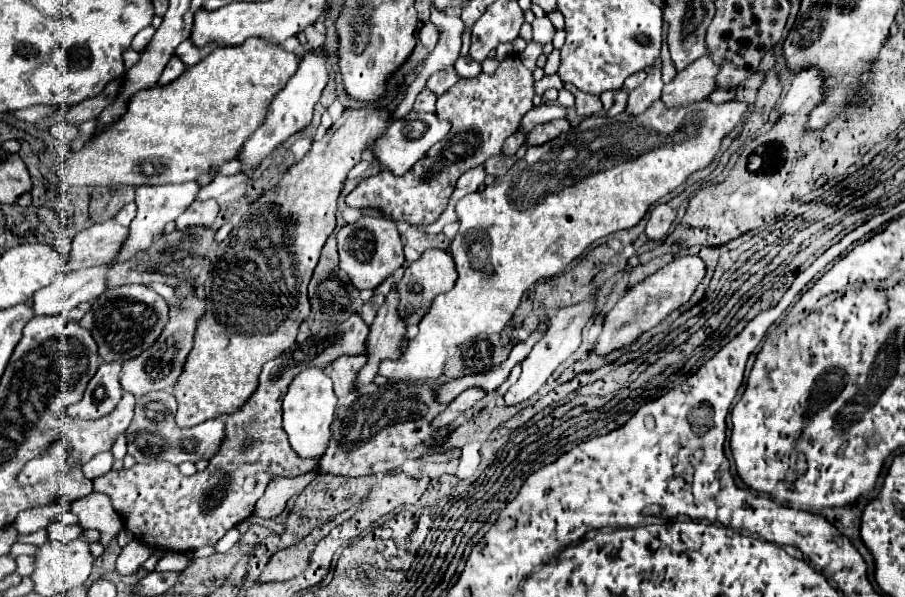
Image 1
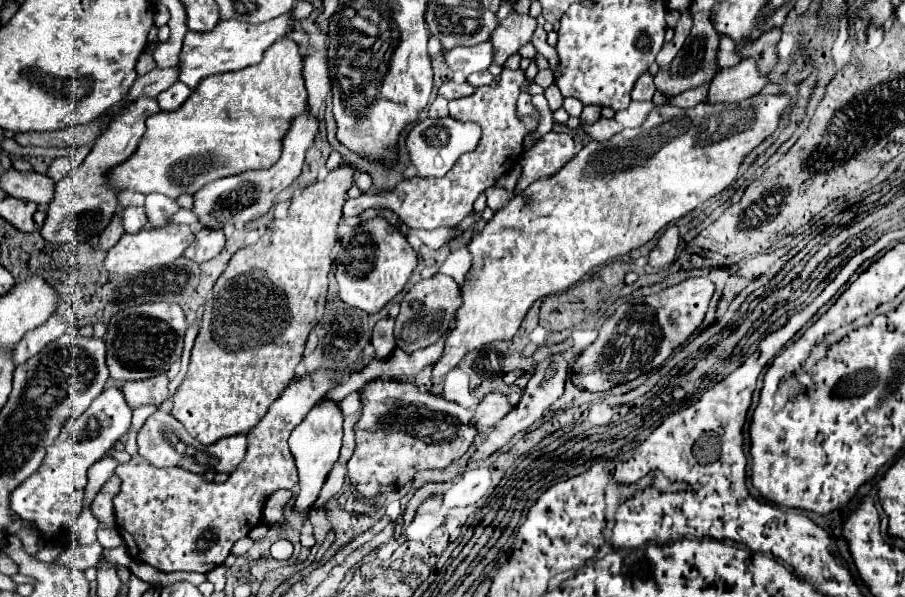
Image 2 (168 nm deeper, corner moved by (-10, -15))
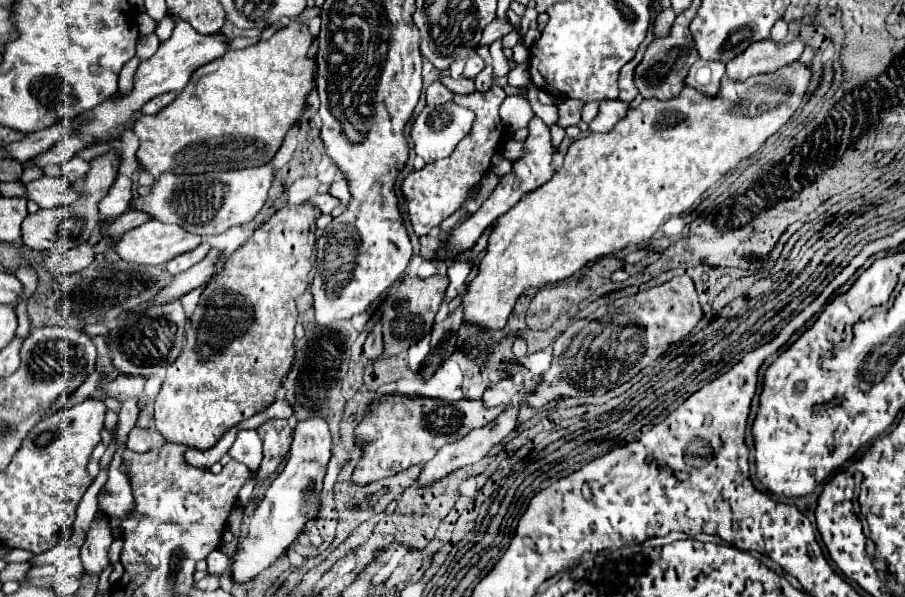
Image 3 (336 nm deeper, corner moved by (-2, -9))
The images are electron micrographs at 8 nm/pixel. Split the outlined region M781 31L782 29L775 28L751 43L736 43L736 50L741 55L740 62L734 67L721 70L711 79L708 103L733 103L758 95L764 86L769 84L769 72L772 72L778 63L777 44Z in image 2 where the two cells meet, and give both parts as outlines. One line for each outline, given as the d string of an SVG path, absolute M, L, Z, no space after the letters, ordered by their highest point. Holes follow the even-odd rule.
M775 28L751 43L736 43L736 50L741 57L754 59L760 72L772 72L779 60L777 44L781 31L782 29Z
M741 57L734 67L716 73L711 79L708 103L733 103L758 95L769 84L769 73L760 72L756 61Z

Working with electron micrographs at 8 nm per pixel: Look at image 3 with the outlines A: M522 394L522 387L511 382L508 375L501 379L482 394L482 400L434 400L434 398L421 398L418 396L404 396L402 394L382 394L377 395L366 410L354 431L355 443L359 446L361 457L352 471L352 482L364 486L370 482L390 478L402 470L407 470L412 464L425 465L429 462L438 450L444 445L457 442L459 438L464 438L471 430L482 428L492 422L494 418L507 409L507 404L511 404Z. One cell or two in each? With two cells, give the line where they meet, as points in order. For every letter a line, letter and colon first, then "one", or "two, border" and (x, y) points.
A: two, border (482, 400), (487, 406), (506, 405)

